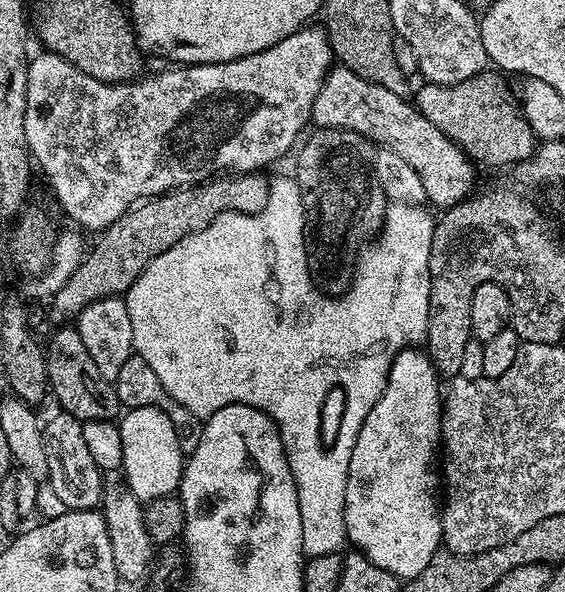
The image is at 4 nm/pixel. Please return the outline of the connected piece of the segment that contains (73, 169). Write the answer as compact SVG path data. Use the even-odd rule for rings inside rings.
M305 27L299 29L294 35L282 39L282 43L274 43L274 47L266 47L266 51L258 51L254 55L246 55L242 59L223 61L213 65L185 65L183 67L164 67L161 73L153 77L141 76L135 81L125 81L122 85L107 85L74 67L66 59L56 53L40 51L28 62L28 82L26 83L26 143L29 154L42 172L48 176L64 213L81 230L96 229L103 231L110 227L134 205L141 201L157 197L160 193L169 193L172 189L184 189L188 185L198 185L202 181L215 178L217 175L227 174L229 171L236 173L255 173L267 170L267 165L275 163L279 157L284 157L293 152L298 138L305 132L304 124L309 124L314 107L314 99L322 87L324 77L329 69L333 68L334 58L332 48L328 42L328 35L323 28Z

